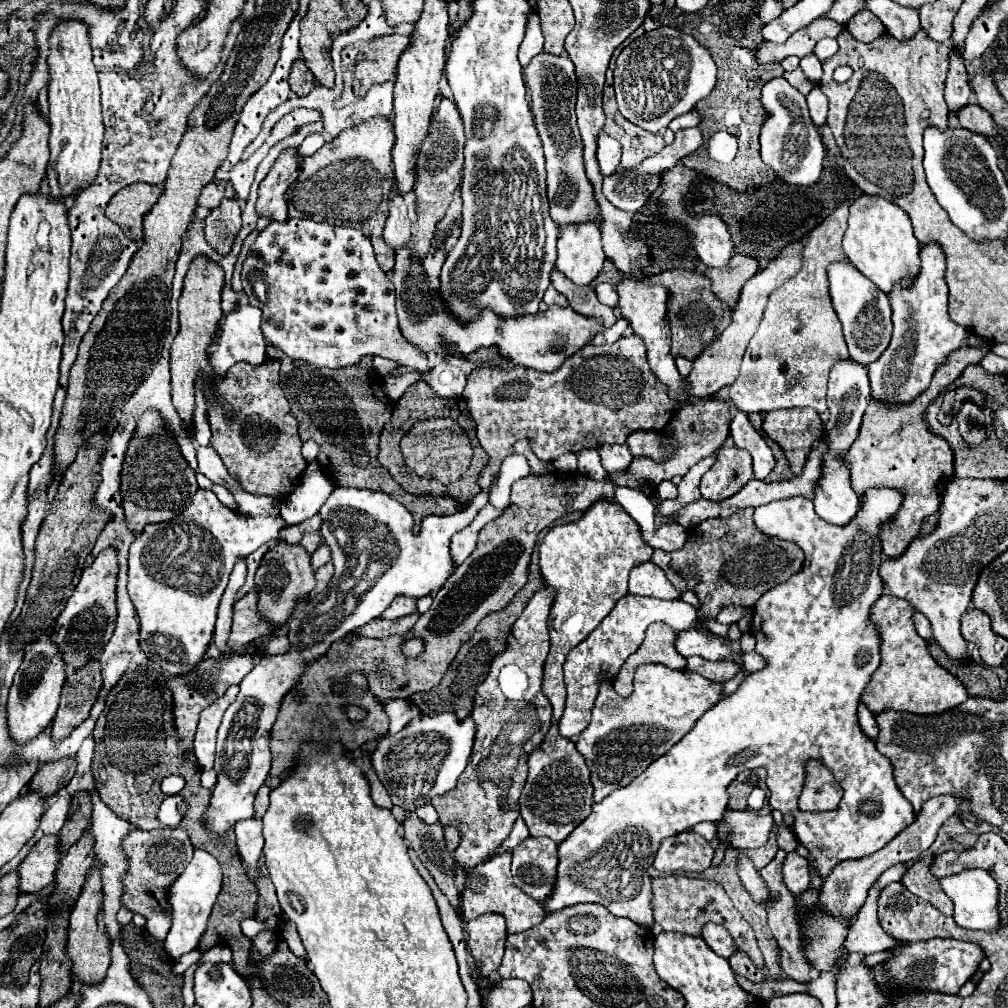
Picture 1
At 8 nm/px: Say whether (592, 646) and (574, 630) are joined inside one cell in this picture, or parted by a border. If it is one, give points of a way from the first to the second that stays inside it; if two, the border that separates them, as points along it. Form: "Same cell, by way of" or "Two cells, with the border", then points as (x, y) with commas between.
Two cells, with the border (560, 719), (567, 698), (563, 667), (568, 654), (582, 640), (585, 640), (592, 630), (598, 627), (598, 624), (612, 611), (616, 602), (628, 593)

